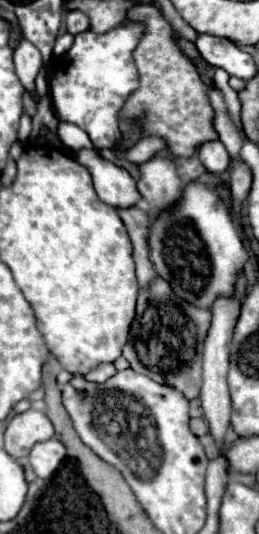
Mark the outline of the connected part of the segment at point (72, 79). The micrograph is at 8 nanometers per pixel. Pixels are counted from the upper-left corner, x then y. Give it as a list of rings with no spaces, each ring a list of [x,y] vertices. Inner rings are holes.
[[[123,22],[107,34],[95,34],[91,30],[77,34],[73,48],[63,54],[63,62],[51,80],[51,100],[57,118],[83,128],[97,150],[110,149],[121,138],[119,110],[127,96],[137,90],[137,68],[133,64],[137,32],[141,32],[141,28]]]

